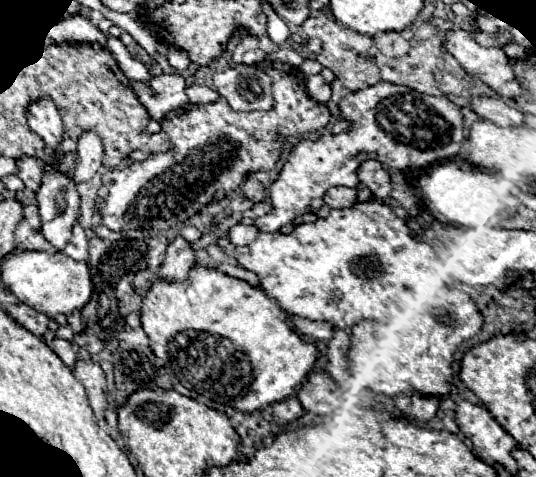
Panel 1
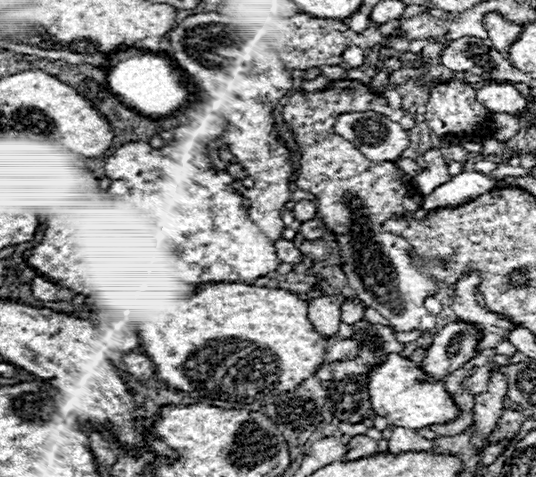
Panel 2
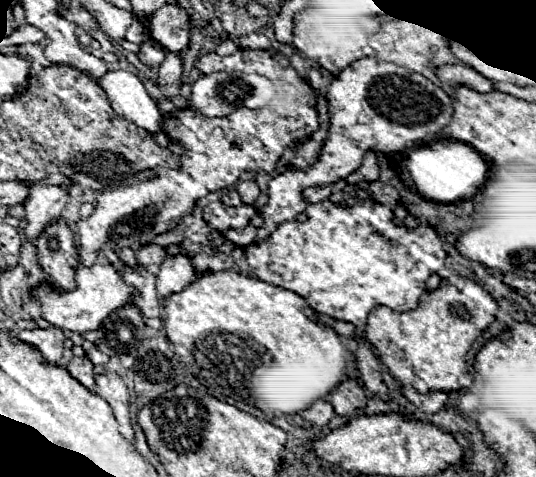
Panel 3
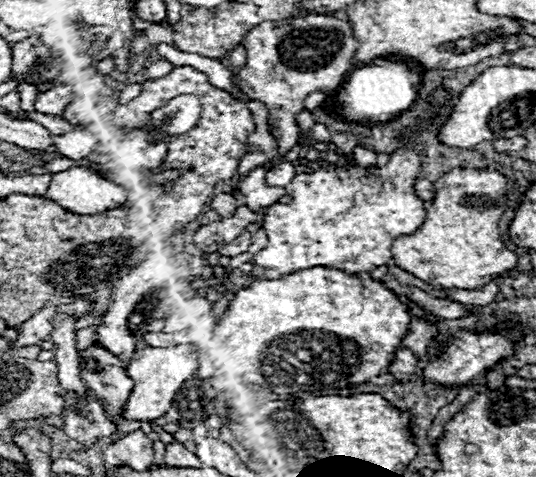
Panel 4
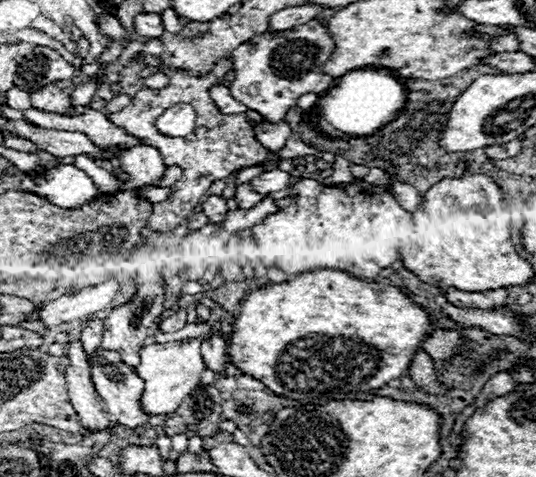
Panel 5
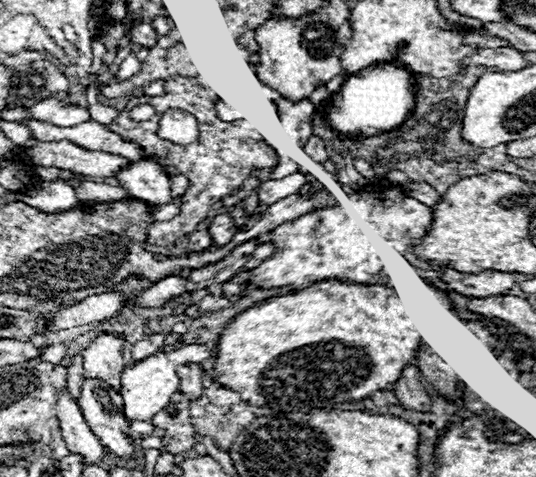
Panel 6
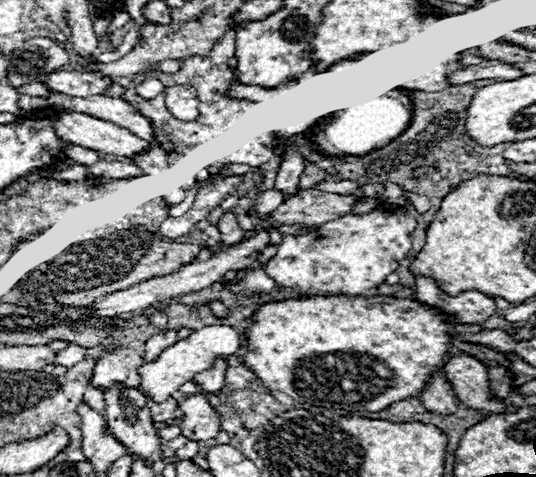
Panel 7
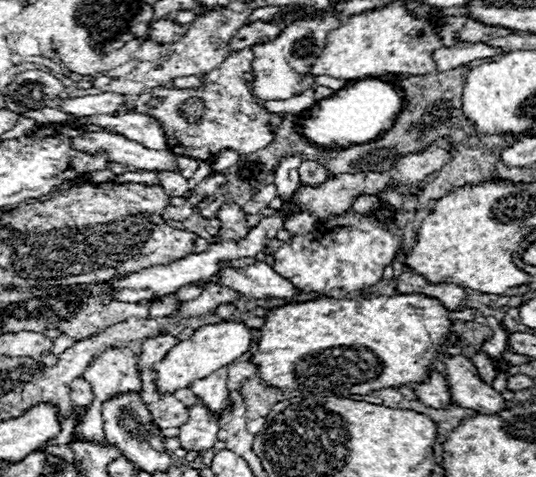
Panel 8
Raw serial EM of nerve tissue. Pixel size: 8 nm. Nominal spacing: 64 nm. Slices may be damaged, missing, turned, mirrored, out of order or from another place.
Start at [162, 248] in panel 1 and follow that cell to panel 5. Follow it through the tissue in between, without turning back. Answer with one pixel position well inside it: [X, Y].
[178, 320]

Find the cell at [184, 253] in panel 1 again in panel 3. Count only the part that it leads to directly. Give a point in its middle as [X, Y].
[177, 273]

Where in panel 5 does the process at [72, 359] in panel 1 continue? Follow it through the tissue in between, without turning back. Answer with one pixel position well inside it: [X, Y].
[189, 463]

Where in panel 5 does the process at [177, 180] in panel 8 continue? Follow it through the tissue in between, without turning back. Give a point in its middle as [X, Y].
[144, 163]

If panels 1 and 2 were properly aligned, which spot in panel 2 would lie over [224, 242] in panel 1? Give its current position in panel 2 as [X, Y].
[296, 264]

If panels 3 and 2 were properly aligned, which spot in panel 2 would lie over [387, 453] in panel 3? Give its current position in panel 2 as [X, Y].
[61, 359]

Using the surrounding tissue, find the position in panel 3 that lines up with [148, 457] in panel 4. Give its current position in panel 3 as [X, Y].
[54, 361]

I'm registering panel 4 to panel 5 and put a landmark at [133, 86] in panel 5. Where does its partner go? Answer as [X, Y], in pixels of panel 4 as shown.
[138, 77]

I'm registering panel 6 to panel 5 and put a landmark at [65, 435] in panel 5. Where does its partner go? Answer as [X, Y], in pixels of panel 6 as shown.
[48, 450]

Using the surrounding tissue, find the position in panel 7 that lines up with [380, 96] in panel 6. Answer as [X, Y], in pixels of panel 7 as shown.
[380, 114]

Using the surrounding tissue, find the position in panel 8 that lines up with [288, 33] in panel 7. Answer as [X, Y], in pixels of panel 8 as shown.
[301, 55]

